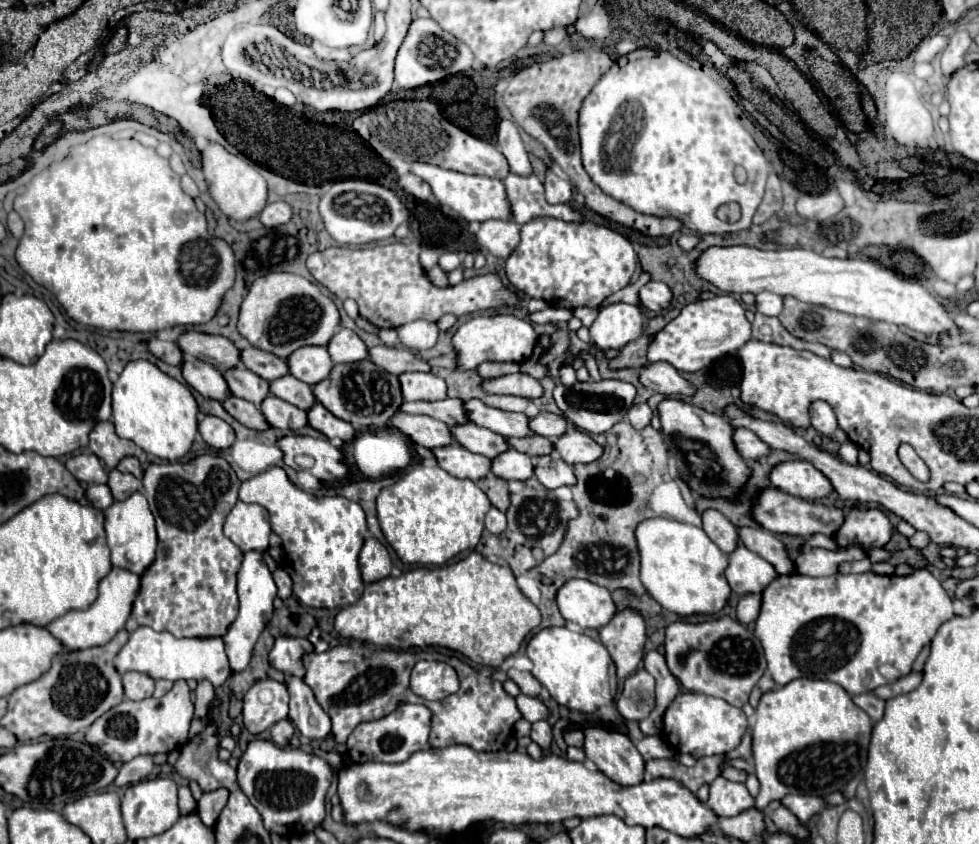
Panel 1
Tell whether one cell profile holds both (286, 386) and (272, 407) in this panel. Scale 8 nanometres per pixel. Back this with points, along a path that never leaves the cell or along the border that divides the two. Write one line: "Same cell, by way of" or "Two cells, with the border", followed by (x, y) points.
Two cells, with the border (271, 395), (277, 396), (307, 411)

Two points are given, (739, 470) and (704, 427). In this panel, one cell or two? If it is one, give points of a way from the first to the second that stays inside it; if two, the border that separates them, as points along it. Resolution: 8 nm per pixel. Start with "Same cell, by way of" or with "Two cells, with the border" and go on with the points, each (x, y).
Same cell, by way of (718, 449)

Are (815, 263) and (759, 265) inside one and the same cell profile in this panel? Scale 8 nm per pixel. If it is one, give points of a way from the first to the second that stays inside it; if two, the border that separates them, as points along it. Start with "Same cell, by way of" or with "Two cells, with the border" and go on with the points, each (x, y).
Same cell, by way of (787, 263)

